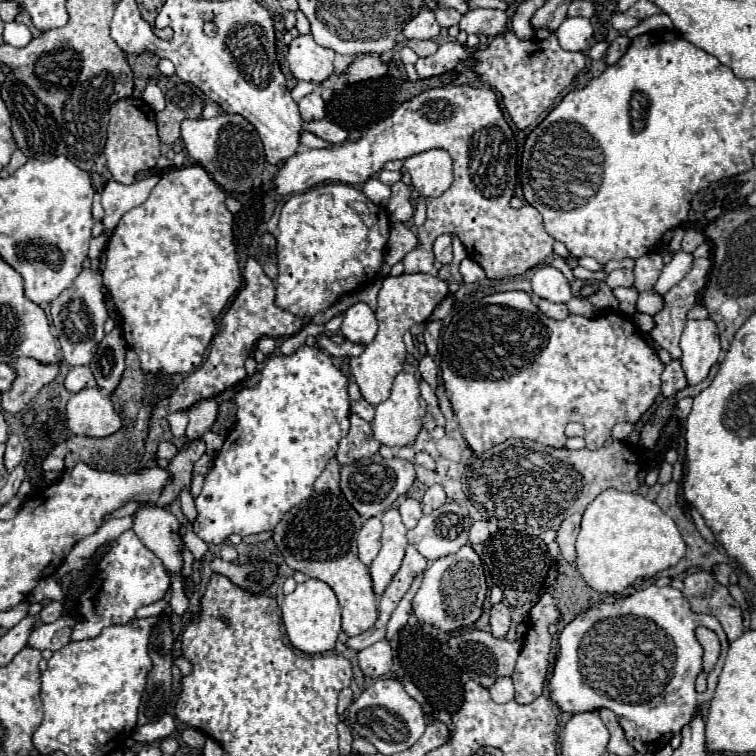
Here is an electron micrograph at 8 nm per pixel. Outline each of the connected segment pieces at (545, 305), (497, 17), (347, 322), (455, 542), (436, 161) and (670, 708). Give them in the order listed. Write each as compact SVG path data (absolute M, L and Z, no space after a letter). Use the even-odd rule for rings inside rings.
M538 300L538 308L550 316L550 318L556 318L556 320L562 320L568 316L568 308L564 304L556 304L556 302L550 302L550 300Z
M476 8L470 10L462 16L460 20L460 30L466 30L468 34L484 34L488 38L494 38L496 34L506 30L506 22L508 16L502 10L484 10L484 8Z
M354 304L346 310L344 314L344 322L340 332L350 340L350 342L358 342L358 344L370 344L376 336L378 324L374 318L374 312L370 310L368 304Z
M446 502L432 514L424 514L416 528L408 530L408 542L434 562L458 552L468 542L470 518L458 502Z
M426 150L404 160L416 192L424 198L444 194L452 184L452 160L446 150Z
M648 586L636 590L626 598L620 598L612 604L596 604L590 610L576 616L558 638L560 652L556 656L554 676L550 680L550 698L560 706L562 712L588 712L598 708L610 708L636 752L658 752L664 748L674 734L678 734L686 724L690 724L700 710L702 718L708 716L708 706L714 696L718 674L724 664L728 640L720 622L710 614L696 614L690 610L688 600L680 590L672 586ZM706 626L714 630L720 638L722 652L714 666L714 672L708 674L706 692L698 694L694 690L694 680L702 670L702 646L696 640L694 630Z

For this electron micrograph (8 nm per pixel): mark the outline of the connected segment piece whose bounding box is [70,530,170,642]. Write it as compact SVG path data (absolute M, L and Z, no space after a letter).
M126 530L112 542L112 548L98 562L94 580L84 592L84 602L78 606L80 618L72 626L70 642L94 640L108 626L130 624L136 618L138 608L162 600L168 590L170 570L162 564L160 558L156 558L152 550L140 542L132 530Z

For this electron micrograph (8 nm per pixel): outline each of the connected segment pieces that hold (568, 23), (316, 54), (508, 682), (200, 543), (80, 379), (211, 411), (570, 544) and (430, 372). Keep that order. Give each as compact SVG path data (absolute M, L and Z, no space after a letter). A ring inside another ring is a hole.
M566 18L556 30L556 38L564 50L586 52L590 48L590 38L594 28L588 18Z
M300 34L290 42L288 64L296 80L320 84L334 72L334 56L336 52L332 48L316 44L310 34Z
M506 676L498 678L488 690L490 690L492 700L498 702L498 704L508 702L508 700L514 698L514 684L512 684L512 678L506 678Z
M186 532L184 544L186 544L186 548L192 552L194 560L202 560L202 558L206 556L206 552L208 552L208 544L206 544L204 540L200 540L194 532Z
M74 366L64 378L64 388L68 392L80 392L82 388L92 388L92 386L96 386L96 380L88 366Z
M214 398L202 400L202 402L194 404L194 406L188 410L188 416L190 416L190 424L188 424L188 428L186 428L186 438L188 438L188 440L202 438L202 436L212 428L212 424L216 422L218 402L216 402Z
M572 514L568 516L562 526L558 528L558 536L556 536L556 542L560 546L560 552L562 556L568 560L568 562L576 562L576 536L580 532L580 520L582 520L582 514Z
M428 354L420 360L418 370L420 370L422 378L424 378L424 380L432 386L432 390L436 390L436 386L438 386L438 382L436 382L436 376L438 376L438 366L434 364L434 360L432 360Z

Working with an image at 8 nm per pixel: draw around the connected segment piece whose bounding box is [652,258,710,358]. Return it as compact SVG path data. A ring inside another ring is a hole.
M708 258L694 260L692 270L684 276L684 280L680 280L664 294L664 308L654 316L656 328L652 330L652 338L664 350L668 350L672 358L680 358L682 354L678 342L686 326L686 312L698 302L698 294L706 286L708 270L710 270Z

